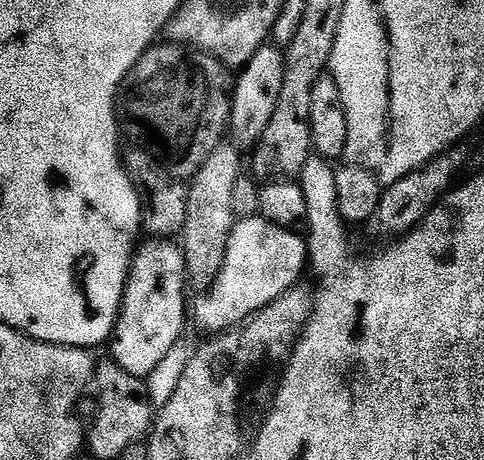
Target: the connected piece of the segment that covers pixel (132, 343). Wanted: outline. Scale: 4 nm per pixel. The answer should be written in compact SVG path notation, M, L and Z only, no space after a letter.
M147 239L136 248L131 259L131 271L127 275L127 286L123 292L123 305L119 308L119 320L115 322L113 340L110 342L110 356L129 375L140 379L147 376L166 359L171 348L183 333L183 324L189 321L189 297L183 294L183 277L188 276L187 258L183 250L171 239Z

